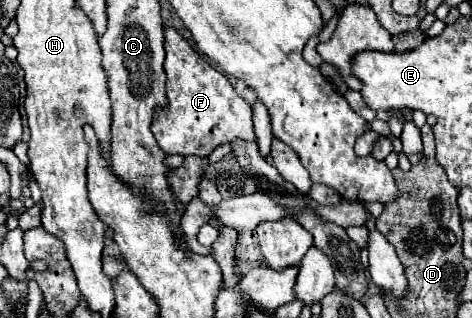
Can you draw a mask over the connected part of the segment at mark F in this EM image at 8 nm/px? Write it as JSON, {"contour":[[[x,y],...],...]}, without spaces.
{"contour":[[[165,28],[165,52],[167,106],[155,112],[151,126],[153,136],[165,154],[207,158],[219,144],[231,142],[233,138],[255,140],[251,104],[233,90],[225,74],[193,50],[175,28]]]}

